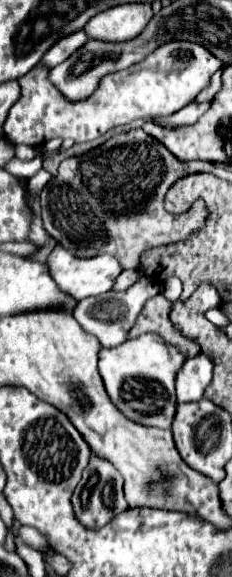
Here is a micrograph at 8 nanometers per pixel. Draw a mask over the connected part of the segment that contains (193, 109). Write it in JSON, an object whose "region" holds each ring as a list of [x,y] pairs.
{"region":[[[211,101],[205,103],[190,103],[180,111],[167,117],[155,117],[151,121],[166,123],[174,127],[193,125],[209,109]]]}

